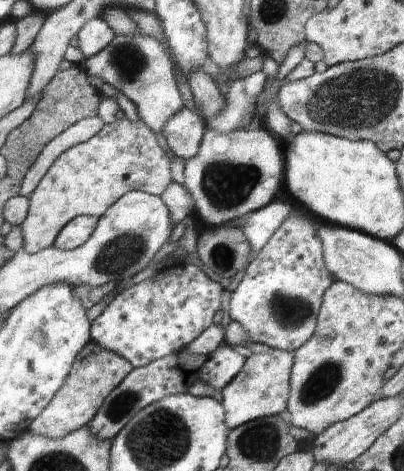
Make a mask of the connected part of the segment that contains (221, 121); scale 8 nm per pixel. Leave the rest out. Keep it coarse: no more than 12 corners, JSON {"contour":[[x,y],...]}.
{"contour":[[262,70],[231,80],[225,108],[206,127],[247,129],[268,80]]}

